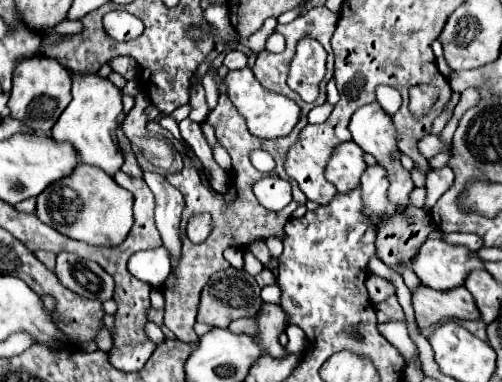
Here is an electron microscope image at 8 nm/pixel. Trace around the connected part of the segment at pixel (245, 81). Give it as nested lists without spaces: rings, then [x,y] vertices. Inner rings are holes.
[[[250,68],[228,72],[228,76],[224,78],[224,84],[228,88],[228,98],[234,102],[234,106],[238,108],[238,112],[246,118],[246,124],[248,124],[250,130],[254,130],[254,132],[256,130],[264,130],[264,128],[268,128],[270,124],[276,122],[276,134],[256,134],[256,136],[260,136],[260,138],[286,136],[294,128],[294,124],[298,122],[300,108],[296,106],[296,102],[290,100],[290,98],[284,98],[280,94],[264,90],[264,86],[260,86],[260,82],[254,78],[254,74],[252,74]]]

